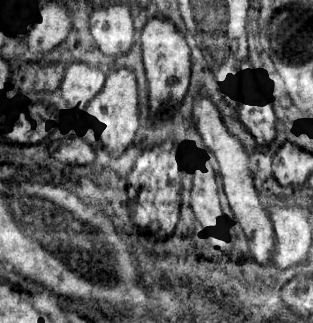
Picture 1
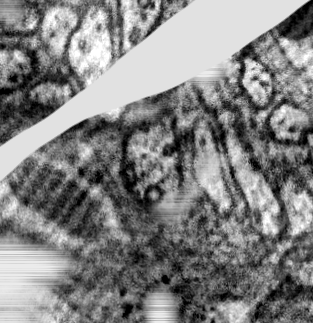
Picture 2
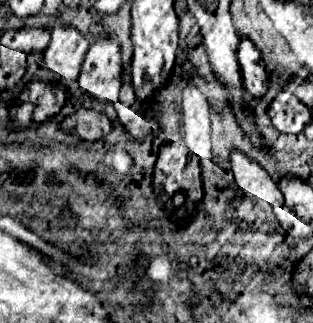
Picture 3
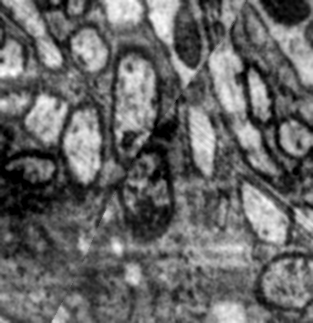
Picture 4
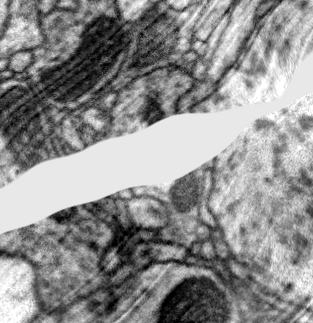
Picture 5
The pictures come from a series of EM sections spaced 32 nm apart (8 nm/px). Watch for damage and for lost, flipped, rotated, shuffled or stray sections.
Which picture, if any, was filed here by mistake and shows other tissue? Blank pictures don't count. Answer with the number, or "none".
5

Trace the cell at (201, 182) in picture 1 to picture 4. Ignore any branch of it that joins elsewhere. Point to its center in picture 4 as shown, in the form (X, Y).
(203, 139)

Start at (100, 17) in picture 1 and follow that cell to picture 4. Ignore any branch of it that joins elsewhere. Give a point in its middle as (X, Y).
(90, 53)

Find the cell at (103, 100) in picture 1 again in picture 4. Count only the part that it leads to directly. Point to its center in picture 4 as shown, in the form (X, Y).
(82, 145)

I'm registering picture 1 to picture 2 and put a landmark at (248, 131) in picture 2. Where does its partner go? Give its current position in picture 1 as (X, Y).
(251, 172)

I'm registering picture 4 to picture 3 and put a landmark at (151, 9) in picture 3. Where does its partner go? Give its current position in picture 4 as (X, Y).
(133, 65)

